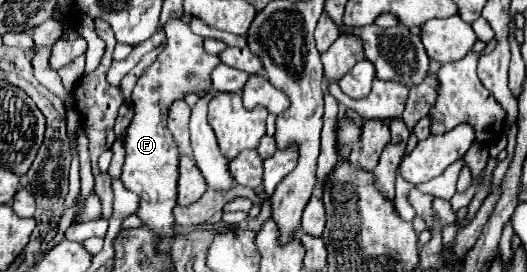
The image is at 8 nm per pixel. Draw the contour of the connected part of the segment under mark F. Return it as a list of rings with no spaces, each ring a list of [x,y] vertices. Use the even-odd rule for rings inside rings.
[[[170,19],[164,25],[166,47],[156,61],[138,79],[131,95],[134,116],[126,130],[126,163],[122,169],[122,183],[128,191],[138,193],[138,217],[160,235],[160,249],[170,251],[172,239],[172,209],[176,207],[177,181],[180,155],[172,135],[168,133],[167,116],[170,106],[186,93],[206,95],[212,89],[210,73],[220,65],[220,57],[206,53],[202,37],[194,35],[180,19]]]

